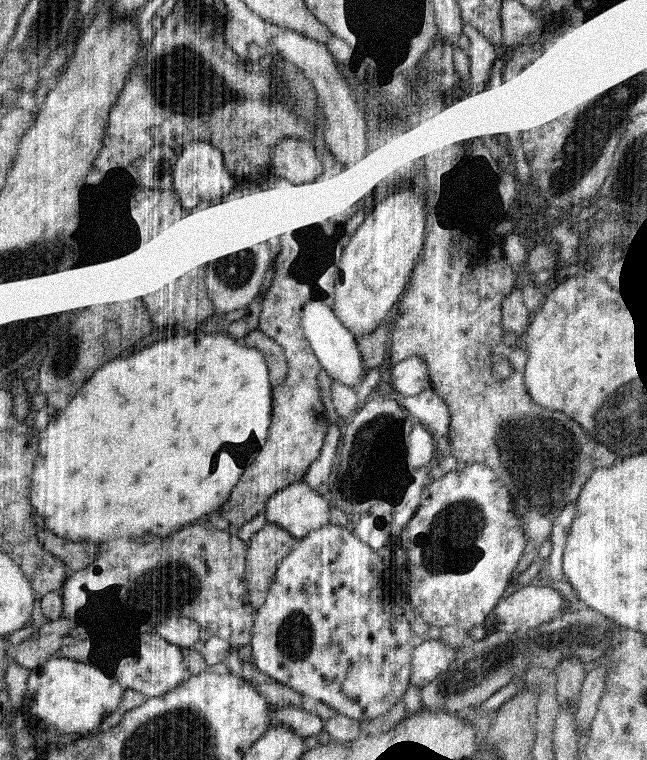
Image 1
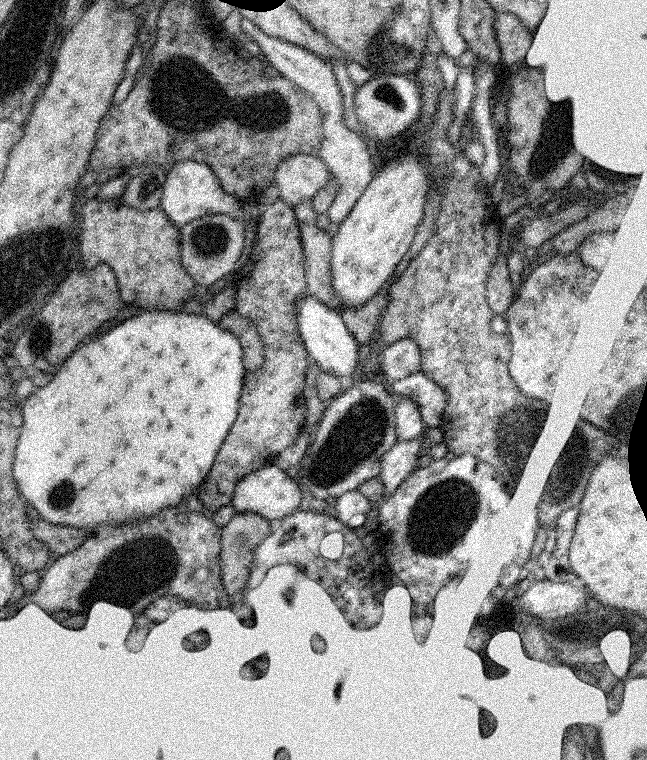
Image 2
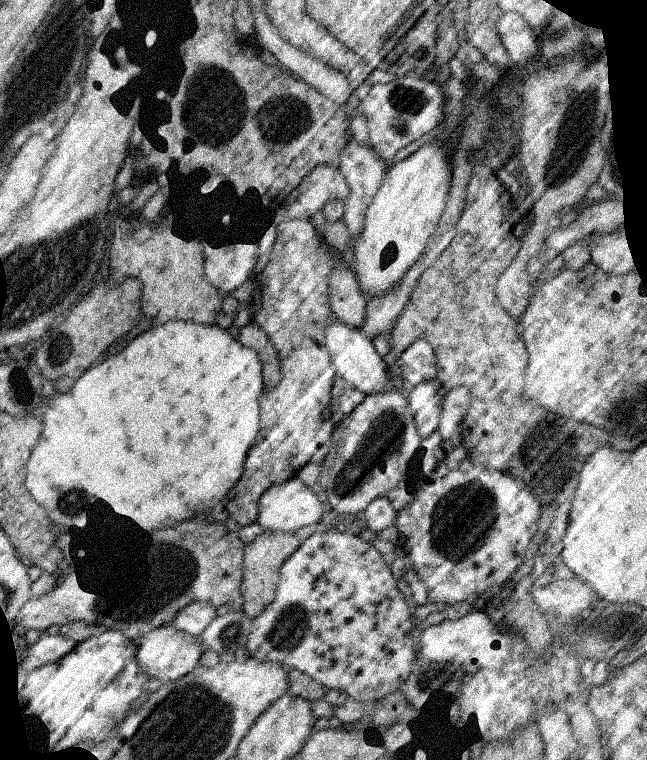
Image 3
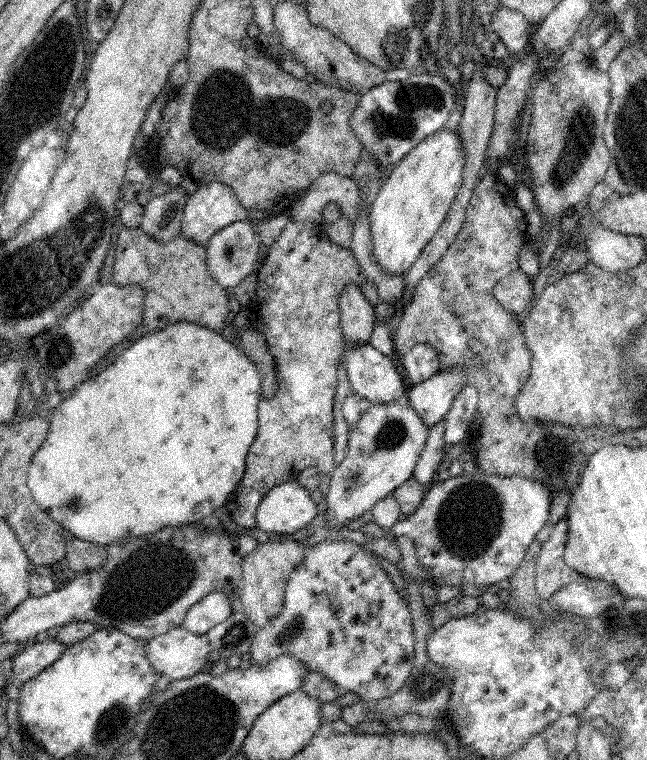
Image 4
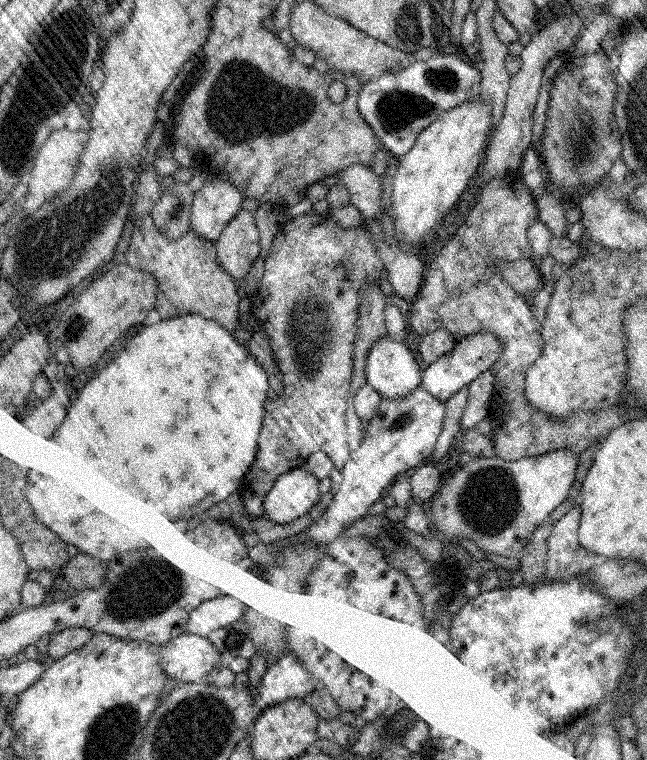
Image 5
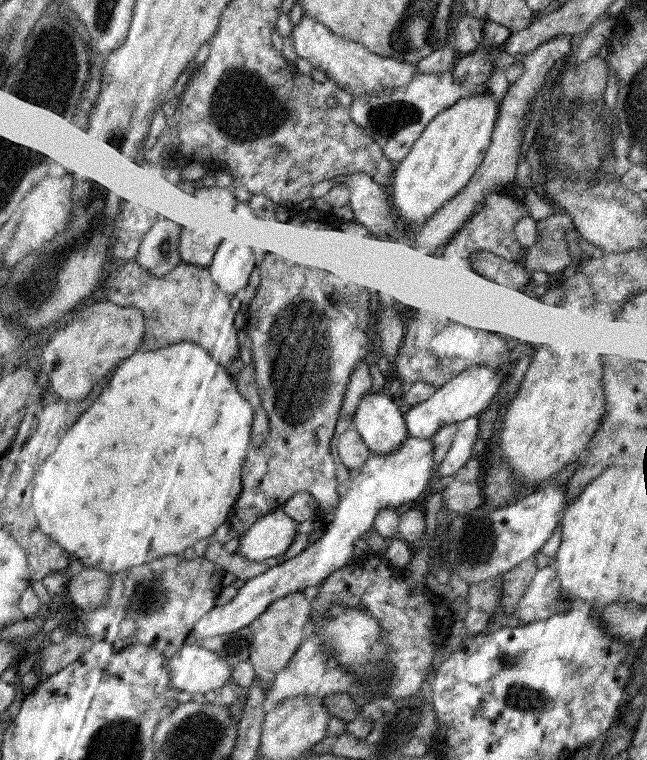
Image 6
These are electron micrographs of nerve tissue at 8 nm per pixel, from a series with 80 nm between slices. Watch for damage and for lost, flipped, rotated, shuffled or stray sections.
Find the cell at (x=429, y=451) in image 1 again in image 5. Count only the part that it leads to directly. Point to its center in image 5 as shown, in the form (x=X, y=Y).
(x=475, y=355)

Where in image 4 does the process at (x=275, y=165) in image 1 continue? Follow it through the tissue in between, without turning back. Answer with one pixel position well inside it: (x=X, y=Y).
(x=345, y=191)

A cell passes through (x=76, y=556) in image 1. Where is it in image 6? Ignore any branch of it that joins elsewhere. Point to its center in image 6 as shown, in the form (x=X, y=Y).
(x=91, y=588)

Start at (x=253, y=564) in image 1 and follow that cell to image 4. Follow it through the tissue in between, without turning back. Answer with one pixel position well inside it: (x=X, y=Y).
(x=267, y=570)

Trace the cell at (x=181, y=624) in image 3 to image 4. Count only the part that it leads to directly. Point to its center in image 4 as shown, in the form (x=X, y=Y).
(x=216, y=608)

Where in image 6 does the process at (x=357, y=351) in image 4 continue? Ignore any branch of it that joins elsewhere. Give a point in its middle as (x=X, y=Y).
(x=379, y=422)

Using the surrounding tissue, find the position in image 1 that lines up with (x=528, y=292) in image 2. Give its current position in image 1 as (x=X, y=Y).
(x=547, y=308)

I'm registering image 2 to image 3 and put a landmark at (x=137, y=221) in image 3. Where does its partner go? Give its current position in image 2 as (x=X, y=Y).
(x=114, y=212)

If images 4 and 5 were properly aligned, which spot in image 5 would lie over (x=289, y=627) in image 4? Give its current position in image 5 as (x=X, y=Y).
(x=283, y=637)

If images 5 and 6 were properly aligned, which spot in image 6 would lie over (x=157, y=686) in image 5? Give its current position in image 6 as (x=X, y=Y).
(x=153, y=700)

